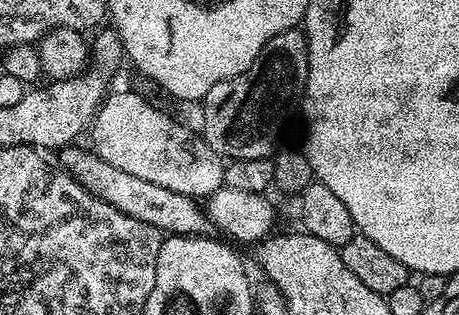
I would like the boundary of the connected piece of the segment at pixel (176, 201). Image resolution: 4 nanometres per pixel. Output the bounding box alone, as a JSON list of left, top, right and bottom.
[59,145,213,236]

